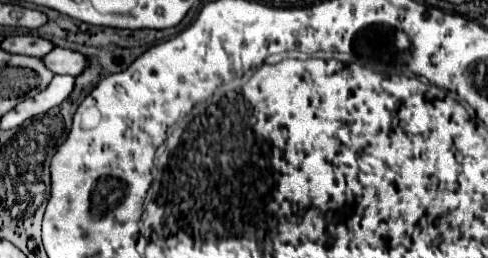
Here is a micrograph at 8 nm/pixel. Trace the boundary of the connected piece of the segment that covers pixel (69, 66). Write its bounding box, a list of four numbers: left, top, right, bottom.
[43,48,87,76]

